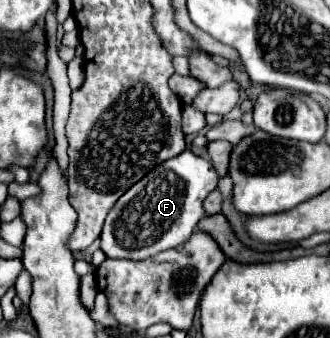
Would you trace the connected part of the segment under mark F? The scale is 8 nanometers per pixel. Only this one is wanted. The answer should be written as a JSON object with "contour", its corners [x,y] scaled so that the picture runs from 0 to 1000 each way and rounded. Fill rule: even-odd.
{"contour":[[[579,444],[488,479],[439,527],[403,544],[330,621],[306,686],[306,740],[324,763],[433,769],[555,722],[591,686],[597,657],[621,639],[615,592],[652,556],[658,509],[639,479],[615,462],[591,462]]]}

